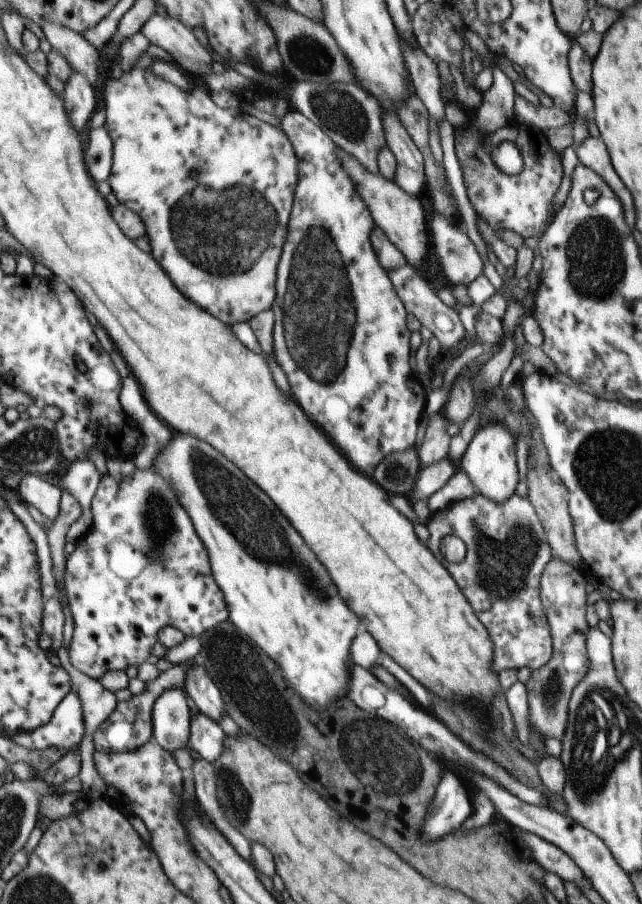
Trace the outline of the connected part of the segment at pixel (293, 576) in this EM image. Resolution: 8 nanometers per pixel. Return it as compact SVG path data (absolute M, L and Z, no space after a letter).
M174 434L170 444L156 454L153 464L154 470L170 482L180 504L184 504L184 510L194 522L196 534L208 550L212 576L222 588L229 610L228 622L234 623L264 652L268 652L268 656L282 668L288 684L312 706L324 708L336 698L344 696L346 682L350 678L348 650L358 632L358 618L338 596L338 590L332 584L326 568L302 542L300 534L280 514L272 500L244 476L244 472L194 436Z

